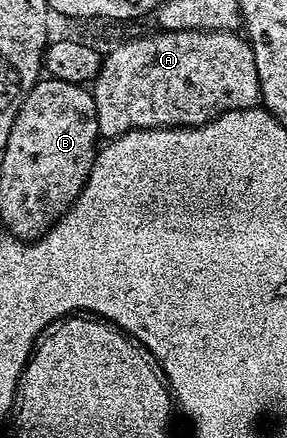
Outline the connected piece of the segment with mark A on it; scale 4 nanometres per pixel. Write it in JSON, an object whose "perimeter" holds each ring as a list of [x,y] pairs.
{"perimeter":[[[161,30],[133,38],[104,55],[101,70],[91,89],[95,100],[97,133],[102,139],[117,138],[132,130],[168,126],[202,126],[223,112],[251,110],[261,102],[255,56],[240,33],[210,30]]]}

